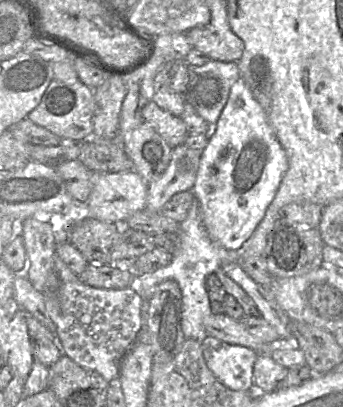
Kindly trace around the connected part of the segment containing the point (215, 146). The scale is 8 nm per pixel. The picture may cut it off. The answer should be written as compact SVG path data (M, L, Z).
M239 78L201 154L193 194L199 201L210 239L228 250L240 250L273 201L289 168L287 154L250 88Z

